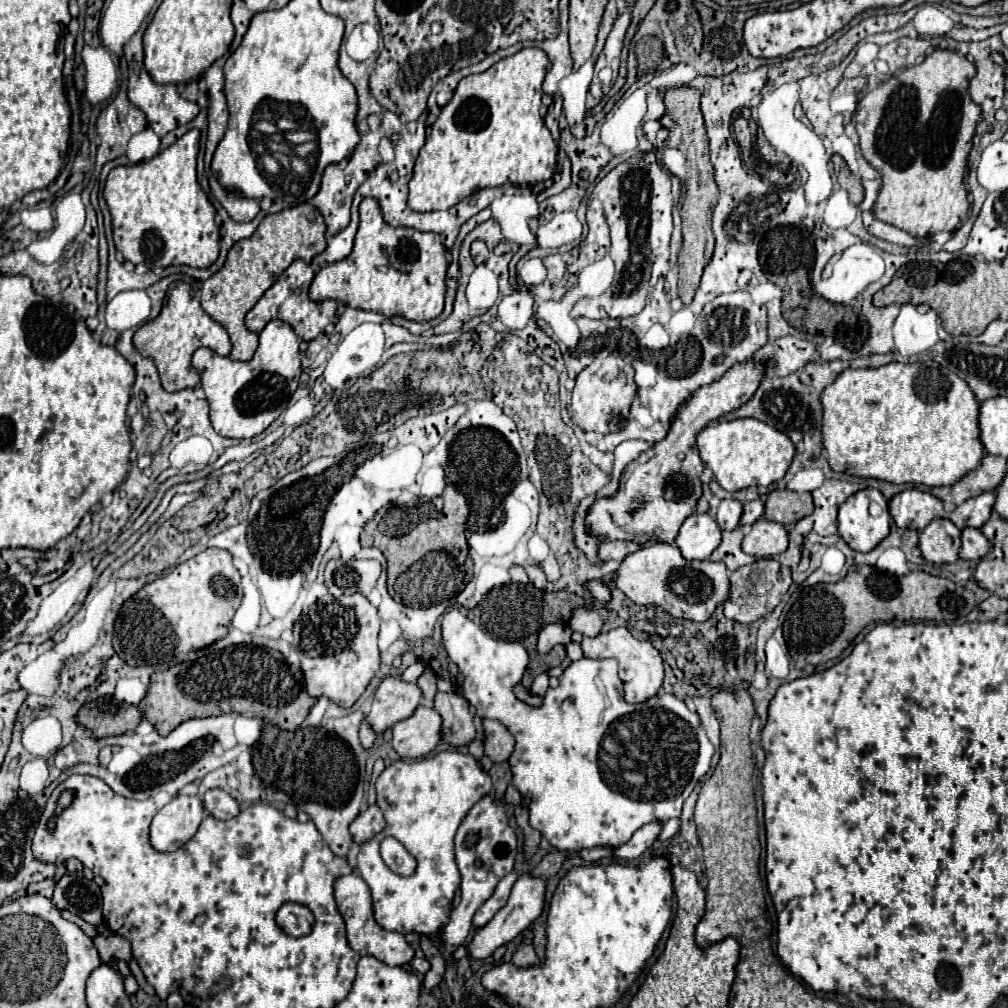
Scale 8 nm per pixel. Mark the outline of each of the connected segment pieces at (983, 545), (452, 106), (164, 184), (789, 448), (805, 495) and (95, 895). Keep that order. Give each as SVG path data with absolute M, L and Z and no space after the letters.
M964 528L960 540L962 540L962 546L958 552L960 558L978 560L978 558L986 556L986 552L990 550L990 542L986 540L986 536L978 528Z
M522 48L486 72L460 80L454 98L442 108L416 158L408 196L412 210L448 210L482 188L506 182L536 184L553 177L558 143L540 116L542 82L548 68L550 60L544 50Z
M192 128L154 158L132 166L118 166L108 174L104 198L112 214L114 244L122 252L122 256L132 264L146 264L148 268L154 266L166 268L172 264L208 268L218 258L220 228L214 222L216 208L212 206L212 202L208 200L206 192L198 182L198 174L196 174L198 148L200 148L200 130Z
M756 418L712 422L698 432L696 442L702 462L712 470L714 480L728 492L750 486L770 486L780 480L786 474L796 450L788 436Z
M778 488L768 494L764 516L772 522L790 526L800 518L806 518L814 512L814 502L810 492L794 492L788 488Z
M66 874L56 882L52 904L58 910L70 910L82 920L98 926L102 924L100 888L94 880L80 874Z

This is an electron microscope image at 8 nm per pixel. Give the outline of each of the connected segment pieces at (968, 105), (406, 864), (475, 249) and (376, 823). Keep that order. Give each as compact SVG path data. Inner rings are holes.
M936 48L924 58L924 62L892 76L860 100L854 122L864 158L882 174L880 196L874 204L874 214L882 222L888 222L912 236L932 236L940 230L956 230L970 210L968 190L964 186L968 168L966 160L972 150L974 130L982 118L982 108L968 92L972 76L976 76L976 66L962 54Z
M386 837L381 842L380 854L388 868L401 876L412 874L416 868L416 860L406 852L406 848L395 838Z
M474 240L472 242L472 258L474 258L474 264L484 264L488 260L488 248L482 240Z
M374 804L374 806L368 806L366 812L358 814L358 818L352 822L352 836L356 842L364 842L364 840L370 840L374 834L382 832L386 826L386 820L384 820L384 814L382 810Z

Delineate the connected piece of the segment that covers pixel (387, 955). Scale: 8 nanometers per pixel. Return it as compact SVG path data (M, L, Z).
M348 874L348 876L340 876L334 882L334 898L338 904L338 910L344 918L346 924L346 936L348 936L348 944L352 950L356 950L358 954L366 954L366 956L374 956L380 962L388 964L388 966L402 966L408 964L414 958L414 950L408 946L408 942L404 940L402 934L398 932L388 932L384 928L380 928L372 916L372 900L370 900L370 890L366 886L366 882L358 876L358 874Z

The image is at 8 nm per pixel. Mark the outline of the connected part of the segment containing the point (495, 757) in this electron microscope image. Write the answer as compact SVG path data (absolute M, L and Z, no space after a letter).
M484 720L484 736L486 736L486 756L492 758L492 762L504 762L514 752L514 736L510 730L498 722L498 720Z

